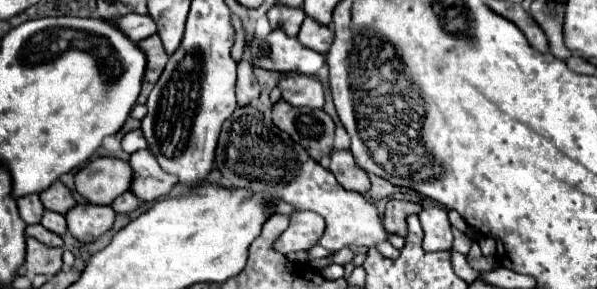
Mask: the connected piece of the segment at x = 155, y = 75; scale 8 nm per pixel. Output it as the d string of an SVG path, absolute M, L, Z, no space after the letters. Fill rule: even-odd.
M159 35L147 37L145 41L139 41L137 45L141 45L141 49L147 55L147 71L145 71L145 81L149 83L157 83L157 79L161 77L169 55L163 49L163 43L159 39Z

